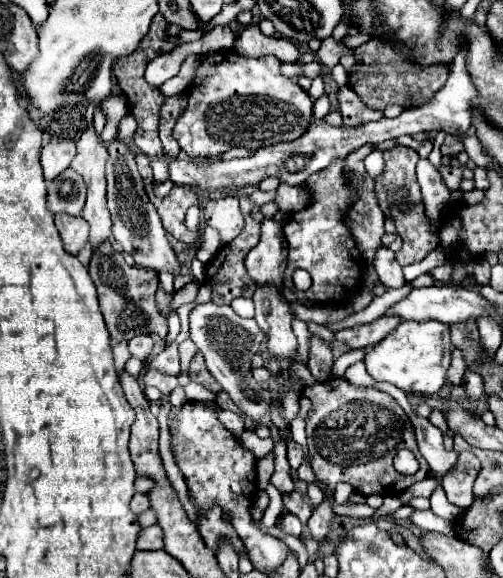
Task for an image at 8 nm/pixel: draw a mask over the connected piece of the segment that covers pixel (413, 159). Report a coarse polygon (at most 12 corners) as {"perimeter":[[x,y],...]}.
{"perimeter":[[416,150],[384,152],[376,180],[384,214],[404,242],[400,266],[438,246],[416,180]]}

